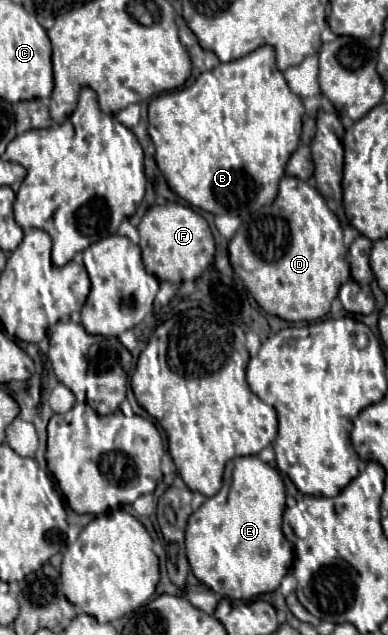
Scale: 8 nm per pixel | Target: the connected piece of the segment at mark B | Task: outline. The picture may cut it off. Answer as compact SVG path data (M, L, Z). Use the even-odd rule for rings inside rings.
M261 46L257 50L253 50L251 54L233 60L233 62L225 62L219 64L217 68L203 72L191 86L183 88L183 90L175 90L175 92L167 92L161 94L157 98L151 100L149 104L149 136L155 144L155 162L159 166L159 170L163 172L169 188L183 198L185 202L189 202L195 208L201 208L205 212L211 214L237 214L243 212L257 212L259 208L271 204L277 196L277 188L279 188L279 180L285 174L285 164L289 160L289 156L297 150L299 146L299 136L301 136L301 118L303 118L303 104L299 100L299 96L295 96L289 88L287 82L283 78L283 74L279 72L277 64L275 64L275 50L271 46Z

